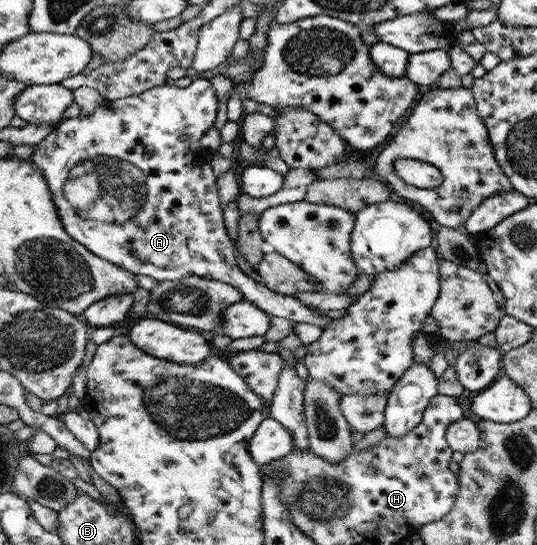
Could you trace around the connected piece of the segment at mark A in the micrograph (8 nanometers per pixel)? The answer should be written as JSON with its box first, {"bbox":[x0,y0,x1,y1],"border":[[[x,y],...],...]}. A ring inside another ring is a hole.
{"bbox":[30,77,330,329],"border":[[[195,77],[193,82],[185,88],[178,87],[172,83],[164,86],[156,86],[151,90],[143,91],[142,94],[131,95],[127,98],[117,100],[107,100],[102,105],[97,107],[92,115],[78,116],[71,119],[66,119],[60,122],[57,127],[47,135],[41,143],[35,146],[36,151],[30,157],[30,161],[35,163],[40,171],[47,177],[48,185],[51,185],[52,196],[55,197],[54,202],[60,211],[60,218],[64,223],[66,230],[74,236],[76,240],[84,245],[88,251],[95,253],[96,256],[103,257],[104,260],[112,261],[112,264],[120,265],[126,268],[134,275],[148,275],[156,281],[174,281],[178,278],[186,278],[187,275],[194,274],[216,281],[232,284],[243,292],[243,299],[256,304],[262,308],[270,316],[284,317],[291,322],[296,323],[311,323],[324,329],[329,326],[330,320],[324,318],[323,311],[318,308],[310,308],[302,304],[298,298],[289,295],[282,295],[268,289],[264,283],[258,283],[242,270],[239,265],[238,257],[235,253],[235,243],[231,239],[230,232],[225,222],[226,209],[222,206],[221,193],[216,191],[216,179],[214,173],[210,169],[210,151],[204,149],[200,145],[202,135],[214,125],[216,121],[216,109],[218,109],[218,99],[216,93],[210,85],[208,78]]]}

